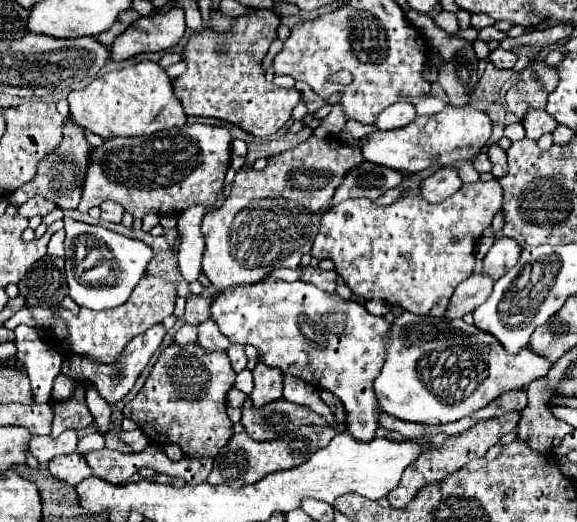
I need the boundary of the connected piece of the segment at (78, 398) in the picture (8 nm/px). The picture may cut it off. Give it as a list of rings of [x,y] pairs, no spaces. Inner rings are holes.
[[[80,382],[72,396],[66,402],[50,402],[54,408],[54,420],[52,420],[52,436],[60,436],[64,430],[80,430],[94,422],[88,406],[86,406],[86,388],[90,382]]]

